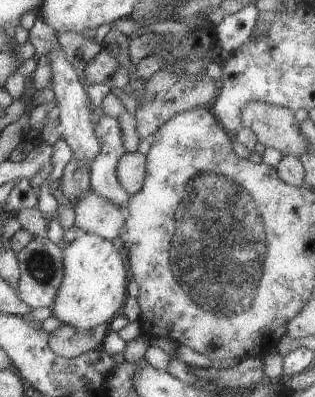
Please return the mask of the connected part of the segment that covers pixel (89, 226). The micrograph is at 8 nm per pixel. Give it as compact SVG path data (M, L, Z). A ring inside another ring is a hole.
M92 192L74 202L73 208L75 226L80 232L94 233L109 241L118 237L126 220L126 210Z

